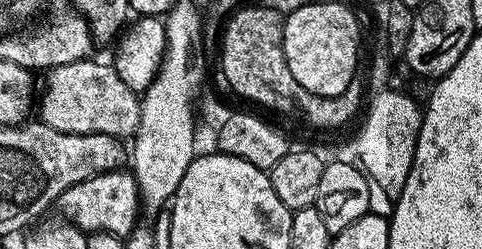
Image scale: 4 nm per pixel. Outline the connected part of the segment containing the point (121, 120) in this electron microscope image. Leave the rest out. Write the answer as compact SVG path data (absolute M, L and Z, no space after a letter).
M95 58L68 62L49 69L46 89L41 89L42 105L37 105L41 123L64 134L108 134L119 138L133 137L140 126L142 101L139 93L128 88L113 63L101 64Z

